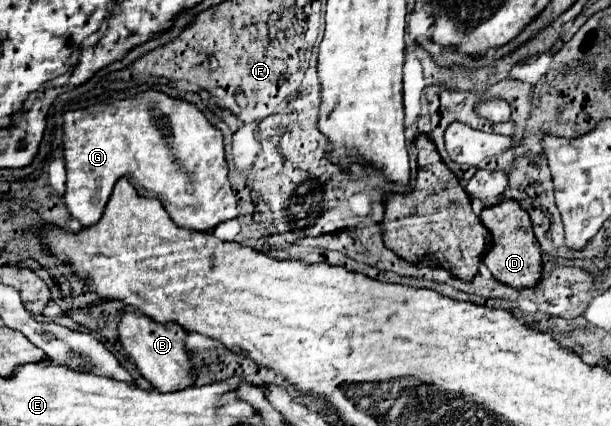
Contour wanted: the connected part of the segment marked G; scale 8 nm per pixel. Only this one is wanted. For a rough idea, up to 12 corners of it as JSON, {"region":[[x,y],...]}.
{"region":[[147,90],[67,112],[69,214],[127,178],[181,228],[237,218],[223,134]]}

